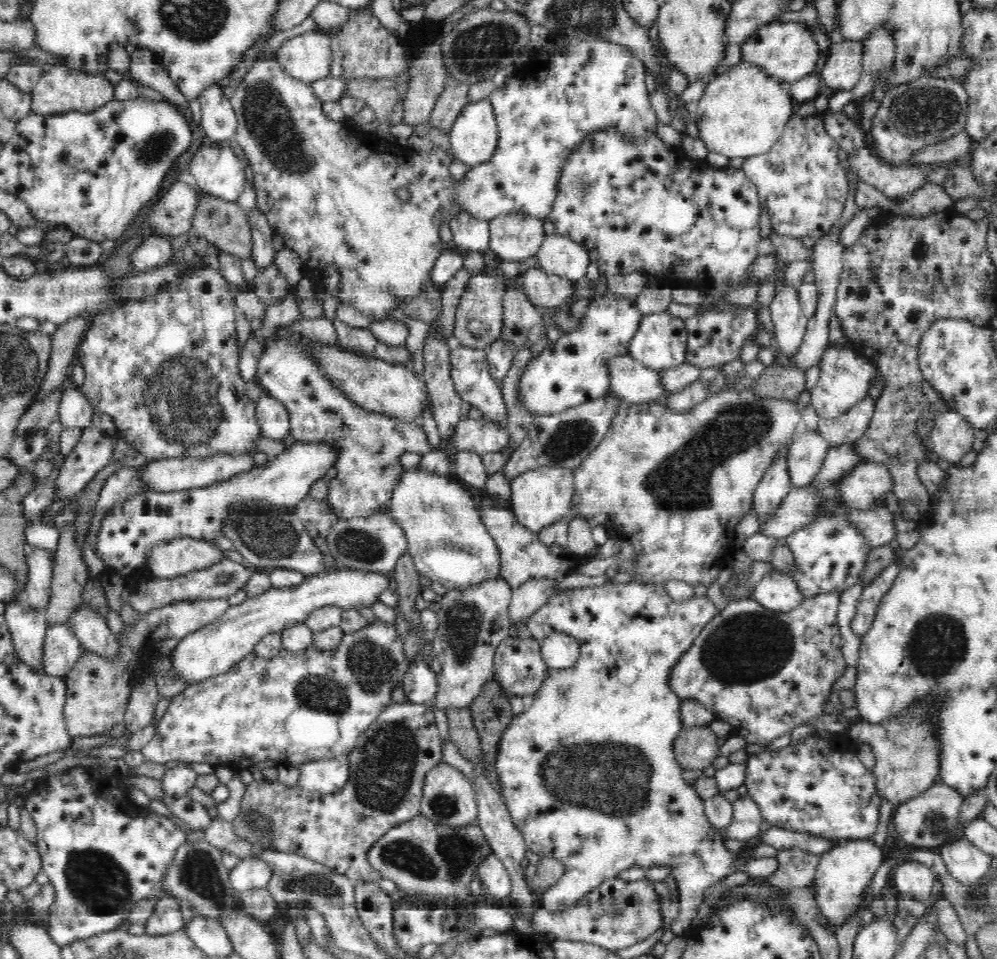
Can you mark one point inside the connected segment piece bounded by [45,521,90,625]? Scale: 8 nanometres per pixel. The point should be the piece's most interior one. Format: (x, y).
(70, 575)

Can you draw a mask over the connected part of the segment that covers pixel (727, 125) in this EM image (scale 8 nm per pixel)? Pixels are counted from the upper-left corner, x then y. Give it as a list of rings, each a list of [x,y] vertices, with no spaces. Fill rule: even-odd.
[[[740,62],[710,80],[704,94],[696,102],[696,114],[692,121],[696,123],[699,138],[708,151],[718,152],[728,159],[752,159],[754,156],[764,155],[783,136],[786,124],[792,116],[794,103],[788,84],[770,77],[769,73],[756,64]]]

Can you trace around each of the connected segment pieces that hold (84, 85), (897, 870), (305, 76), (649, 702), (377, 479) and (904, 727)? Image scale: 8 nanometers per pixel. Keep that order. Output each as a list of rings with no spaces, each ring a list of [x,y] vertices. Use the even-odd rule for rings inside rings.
[[[54,66],[40,77],[30,92],[32,111],[38,115],[60,114],[71,110],[92,112],[114,99],[115,87],[105,74],[83,74],[65,66]]]
[[[905,857],[893,869],[892,884],[897,891],[906,894],[908,898],[927,902],[932,892],[934,877],[932,870],[926,864]]]
[[[320,30],[304,33],[286,40],[275,52],[277,66],[289,78],[312,86],[330,75],[332,40]]]
[[[630,581],[628,583],[606,582],[602,586],[562,591],[554,598],[550,598],[527,620],[526,626],[527,630],[530,631],[530,638],[536,642],[544,641],[546,636],[550,636],[556,631],[576,638],[580,644],[578,662],[572,668],[550,669],[540,690],[533,696],[532,706],[524,714],[512,718],[512,722],[508,724],[504,734],[502,734],[498,752],[493,762],[498,781],[502,785],[501,797],[503,803],[507,806],[513,823],[522,833],[527,850],[536,852],[541,857],[559,860],[565,868],[560,880],[543,891],[542,900],[540,901],[544,904],[543,910],[548,910],[553,914],[562,914],[570,910],[590,891],[596,890],[606,880],[614,878],[626,868],[630,868],[630,866],[638,866],[646,870],[654,866],[668,867],[670,876],[673,876],[677,882],[677,891],[679,892],[679,916],[672,924],[670,931],[676,936],[682,936],[690,928],[697,908],[704,901],[704,890],[708,886],[716,884],[718,880],[722,880],[722,878],[726,878],[730,874],[738,872],[738,870],[748,872],[748,876],[753,875],[758,878],[767,878],[778,870],[778,859],[776,857],[748,858],[748,860],[744,860],[744,868],[734,866],[736,858],[730,851],[730,844],[724,843],[724,840],[728,837],[724,833],[719,833],[718,829],[710,824],[710,821],[706,818],[703,798],[696,793],[693,786],[687,784],[682,778],[683,768],[678,766],[673,751],[673,744],[676,742],[677,736],[680,735],[683,726],[682,698],[674,693],[674,690],[670,689],[670,672],[672,672],[674,664],[678,662],[678,658],[694,644],[694,640],[698,638],[700,631],[704,630],[718,614],[720,614],[720,610],[705,594],[700,595],[699,591],[688,600],[678,601],[674,600],[665,591],[664,585]]]
[[[291,336],[276,337],[274,342],[266,347],[257,362],[255,381],[262,387],[264,393],[284,404],[289,414],[290,433],[296,440],[304,444],[322,445],[334,449],[338,482],[329,481],[330,493],[326,499],[339,519],[386,513],[394,490],[404,478],[404,467],[400,466],[398,456],[404,452],[423,455],[431,450],[422,426],[404,423],[400,419],[366,410],[356,404],[339,388],[330,384],[326,375],[318,368],[317,362],[310,360],[310,356],[304,356],[304,346],[300,346],[300,343]]]
[[[913,707],[898,719],[885,725],[872,726],[864,721],[852,722],[846,730],[852,740],[868,743],[875,756],[872,772],[875,775],[876,792],[898,808],[915,796],[922,795],[935,785],[938,778],[938,752],[934,752],[934,740],[926,736],[926,728],[914,720]]]

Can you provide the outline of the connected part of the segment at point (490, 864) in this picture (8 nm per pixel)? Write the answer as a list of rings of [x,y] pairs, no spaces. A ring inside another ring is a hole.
[[[492,853],[476,868],[476,877],[486,887],[486,894],[491,900],[503,899],[510,896],[511,876],[504,863]]]

